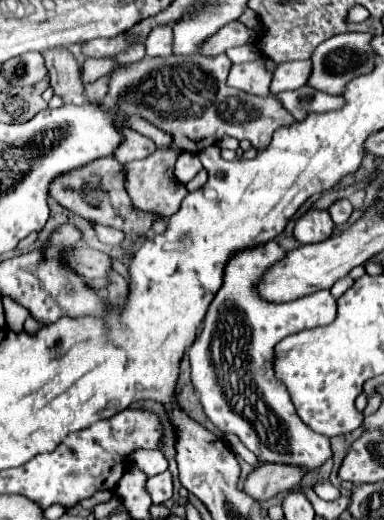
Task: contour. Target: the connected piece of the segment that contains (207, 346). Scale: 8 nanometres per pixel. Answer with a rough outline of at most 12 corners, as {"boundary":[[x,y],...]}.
{"boundary":[[286,250],[234,252],[188,348],[214,426],[314,470],[330,438],[274,380],[274,344],[334,322],[330,290],[266,304]]}

